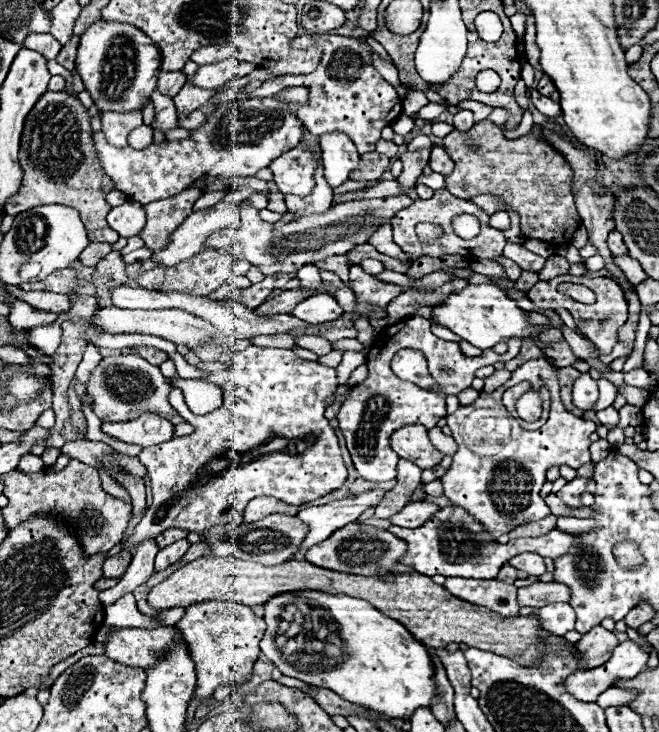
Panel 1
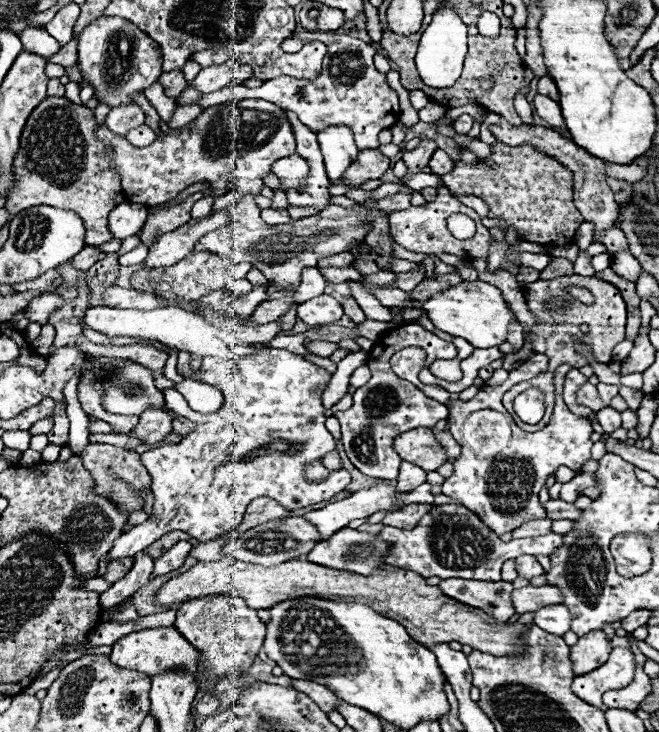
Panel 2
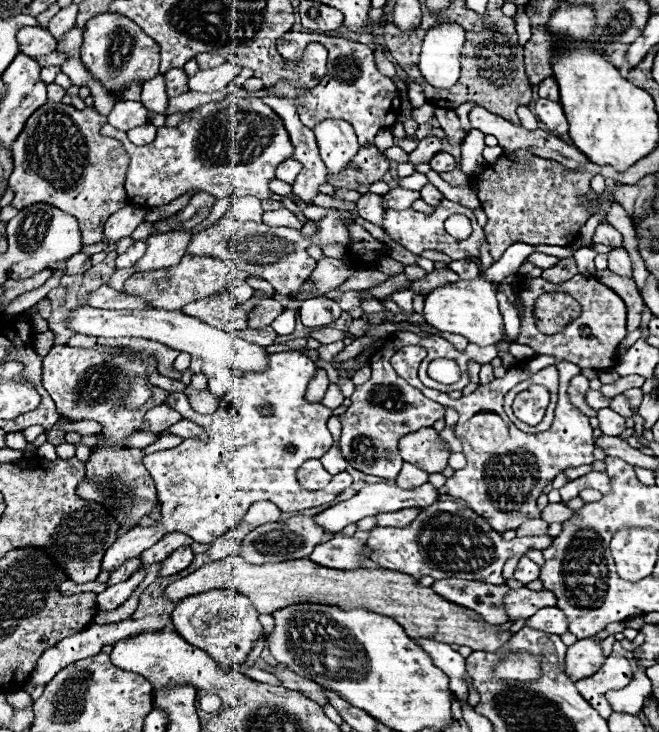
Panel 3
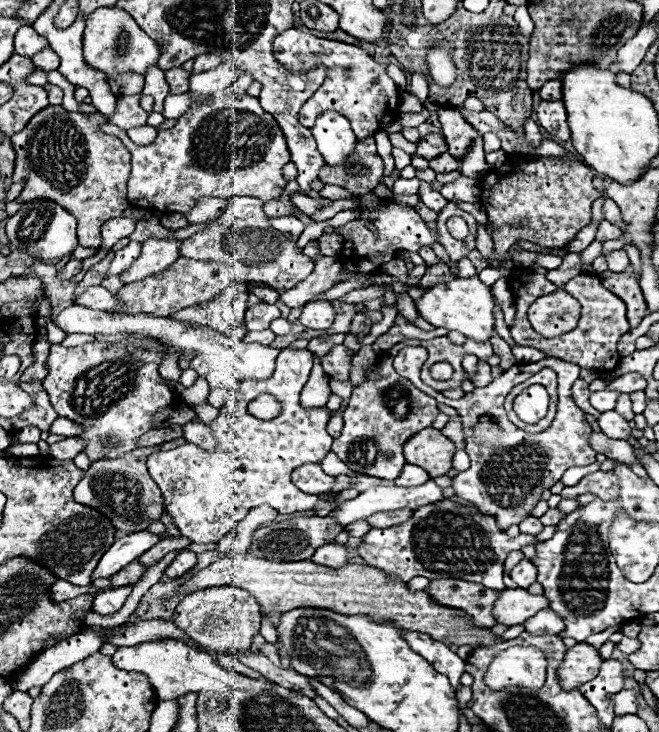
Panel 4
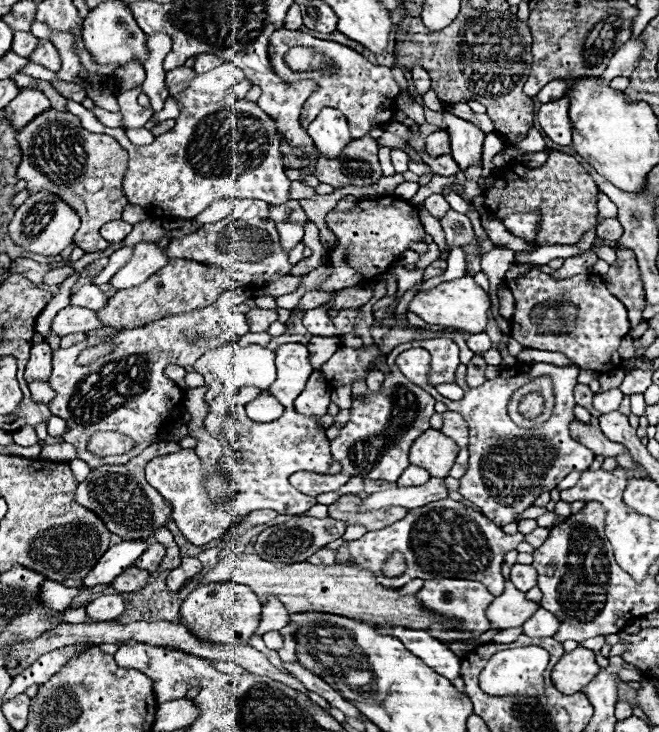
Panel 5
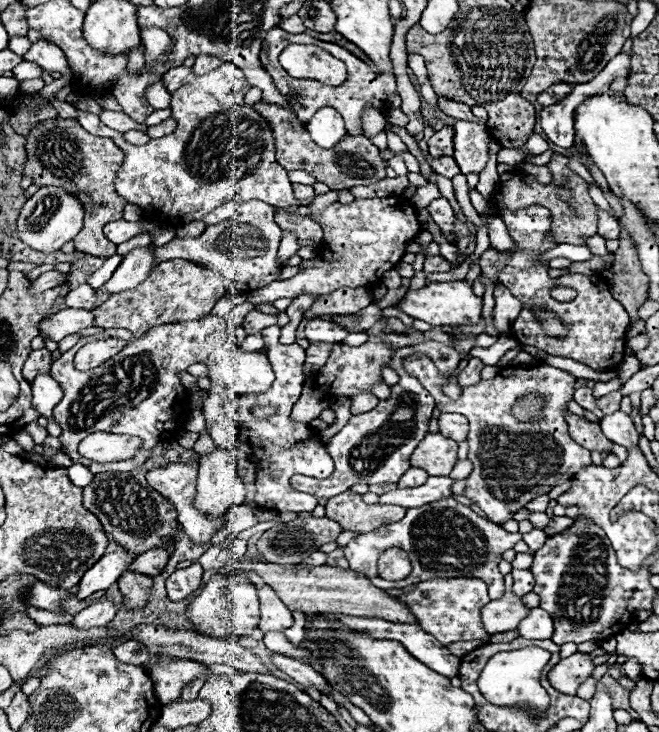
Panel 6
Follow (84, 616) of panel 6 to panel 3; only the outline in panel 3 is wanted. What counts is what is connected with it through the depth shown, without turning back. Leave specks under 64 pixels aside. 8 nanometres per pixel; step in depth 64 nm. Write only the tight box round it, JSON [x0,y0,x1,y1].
[96,566,148,612]

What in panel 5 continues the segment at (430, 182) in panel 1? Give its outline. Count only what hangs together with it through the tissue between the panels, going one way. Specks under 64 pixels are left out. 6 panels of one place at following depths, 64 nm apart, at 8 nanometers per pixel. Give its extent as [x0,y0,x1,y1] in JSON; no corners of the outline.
[394,182,420,200]

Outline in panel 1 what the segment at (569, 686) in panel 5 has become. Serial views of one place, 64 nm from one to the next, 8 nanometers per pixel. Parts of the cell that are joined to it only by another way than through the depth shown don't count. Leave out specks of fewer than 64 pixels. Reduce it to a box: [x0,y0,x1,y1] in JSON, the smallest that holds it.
[574,626,618,670]

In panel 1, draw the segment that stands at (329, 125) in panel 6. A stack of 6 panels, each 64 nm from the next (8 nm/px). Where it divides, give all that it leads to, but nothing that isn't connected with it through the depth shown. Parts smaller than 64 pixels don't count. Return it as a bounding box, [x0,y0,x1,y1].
[320,132,360,188]

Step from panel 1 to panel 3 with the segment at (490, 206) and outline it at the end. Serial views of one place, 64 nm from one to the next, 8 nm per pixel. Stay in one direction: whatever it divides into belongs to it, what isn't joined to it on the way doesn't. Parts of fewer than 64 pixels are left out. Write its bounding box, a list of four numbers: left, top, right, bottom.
[426,170,480,210]

